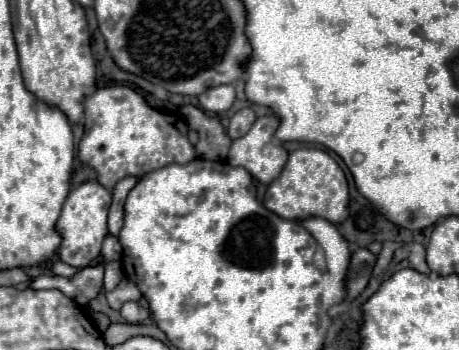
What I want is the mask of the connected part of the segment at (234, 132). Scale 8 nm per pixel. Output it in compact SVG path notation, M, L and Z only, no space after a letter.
M243 108L243 110L235 112L235 114L231 116L231 122L229 122L229 128L227 128L229 138L235 140L235 138L239 138L239 136L245 136L245 134L249 132L251 124L255 122L255 118L257 118L257 116L255 116L255 112L253 112L251 108Z

